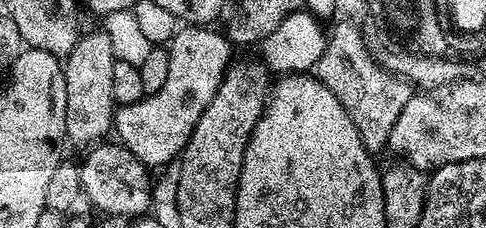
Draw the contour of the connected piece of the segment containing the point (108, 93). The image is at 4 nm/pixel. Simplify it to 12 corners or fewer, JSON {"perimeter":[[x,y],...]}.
{"perimeter":[[104,30],[64,58],[64,138],[79,151],[115,121]]}

